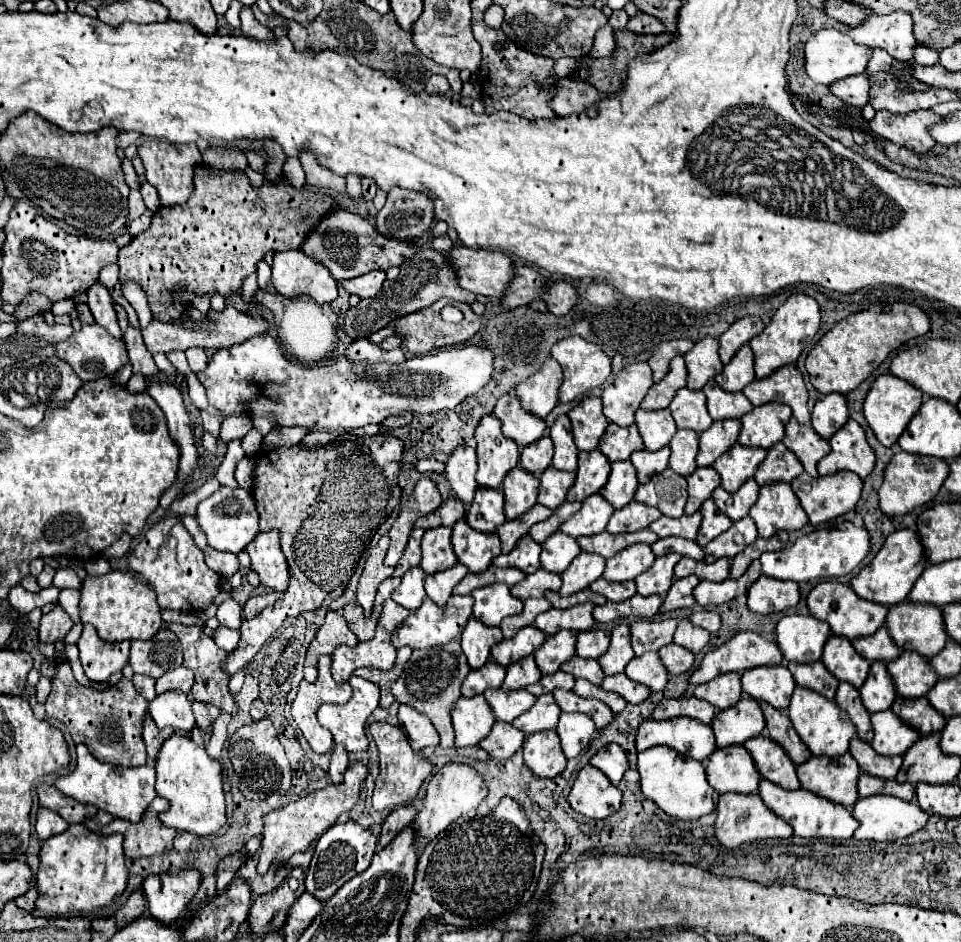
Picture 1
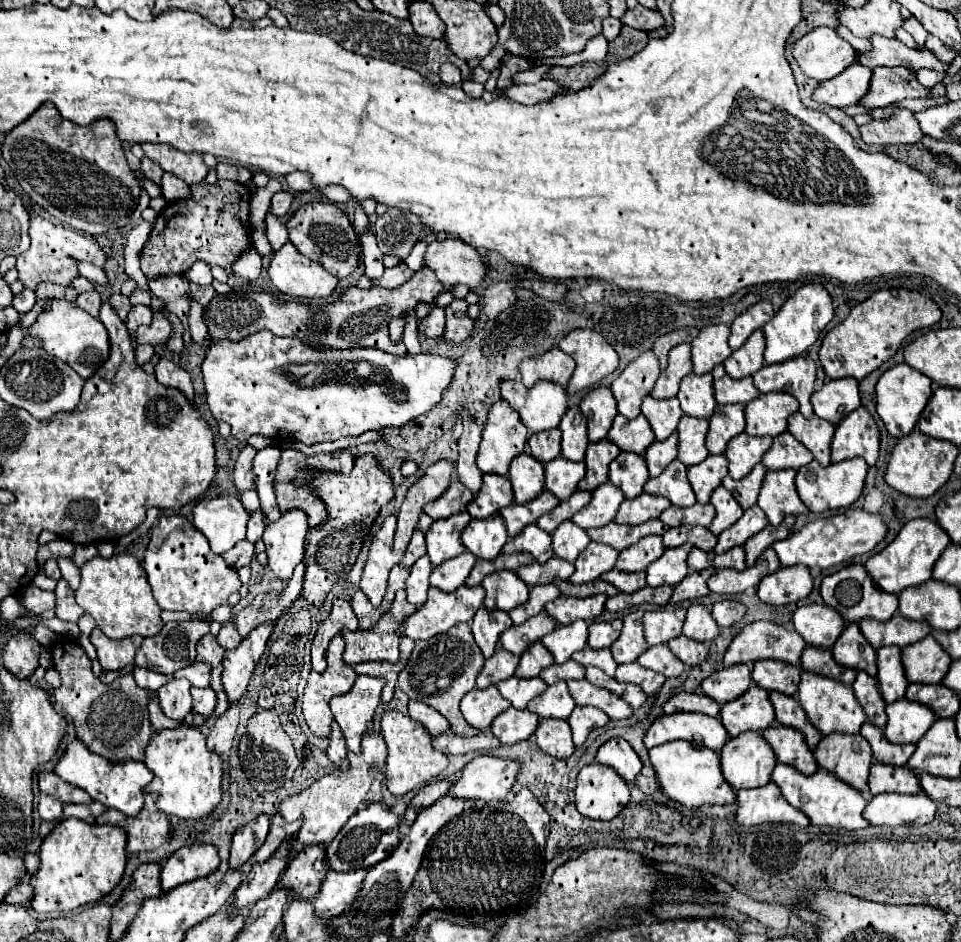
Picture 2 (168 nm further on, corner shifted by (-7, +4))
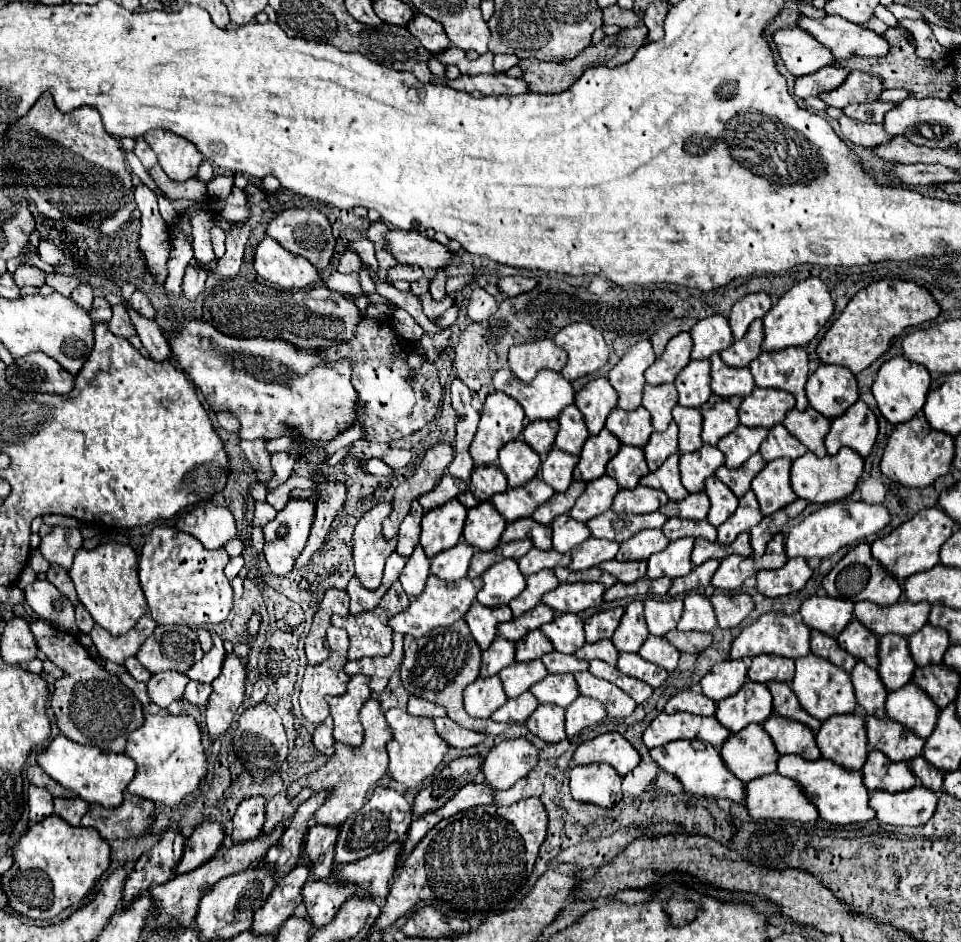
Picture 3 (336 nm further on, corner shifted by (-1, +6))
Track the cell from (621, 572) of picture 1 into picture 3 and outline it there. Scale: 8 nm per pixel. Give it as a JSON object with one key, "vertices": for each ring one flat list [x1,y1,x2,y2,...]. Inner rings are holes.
{"vertices":[[646,529,620,545,618,561,646,561,652,553,660,553,670,541,660,529]]}

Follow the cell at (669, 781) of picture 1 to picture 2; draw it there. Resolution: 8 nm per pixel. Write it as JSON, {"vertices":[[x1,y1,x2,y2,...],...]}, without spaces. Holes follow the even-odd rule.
{"vertices":[[670,741,650,749,650,761,656,769,664,793,688,809,702,805,736,803,736,791,726,783,720,769,720,755,706,747,694,747,688,741]]}

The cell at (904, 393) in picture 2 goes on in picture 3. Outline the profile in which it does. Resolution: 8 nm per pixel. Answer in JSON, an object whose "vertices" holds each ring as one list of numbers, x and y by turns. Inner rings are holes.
{"vertices":[[894,357,880,367,876,381,872,385,872,393,878,403,880,413,886,417,886,421,892,425,900,425,900,423,910,421,922,409,928,387,930,387,930,373,922,365,912,363,906,357]]}

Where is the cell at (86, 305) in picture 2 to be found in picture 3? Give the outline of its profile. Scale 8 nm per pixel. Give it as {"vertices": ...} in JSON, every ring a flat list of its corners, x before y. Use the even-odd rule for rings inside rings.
{"vertices":[[80,283,74,291,72,291,72,295,70,295,80,307,84,307,86,311,90,311,92,309,92,299,94,299,94,291,92,291,92,287,88,285,88,283]]}

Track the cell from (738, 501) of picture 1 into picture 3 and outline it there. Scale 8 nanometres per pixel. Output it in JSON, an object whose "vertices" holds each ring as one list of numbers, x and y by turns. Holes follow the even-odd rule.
{"vertices":[[754,453,742,467,738,467,738,469,734,469,734,471,730,471,730,469,726,469,726,467,720,467,720,469,716,471,716,477,718,477,724,485,728,485,736,497,742,497,746,491,750,491,752,479,762,471,764,465,766,465,766,461,764,461,758,453]]}

